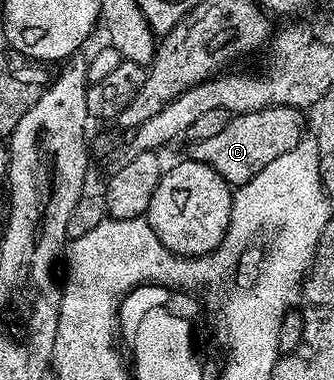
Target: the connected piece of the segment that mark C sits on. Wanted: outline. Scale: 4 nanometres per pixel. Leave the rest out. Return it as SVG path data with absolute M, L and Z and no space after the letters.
M269 106L256 112L235 114L224 132L209 140L189 143L189 161L208 164L216 172L220 172L222 179L229 182L231 187L240 187L252 180L252 176L256 176L260 168L268 168L268 164L272 164L276 156L284 156L284 152L296 148L296 144L302 142L307 133L306 118L302 114L305 113L297 106Z

